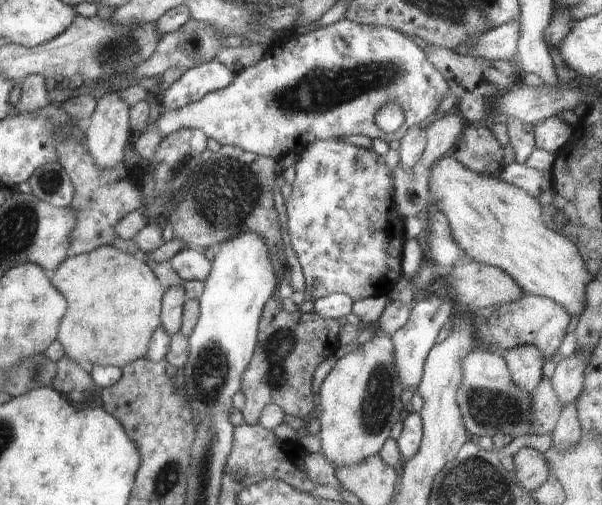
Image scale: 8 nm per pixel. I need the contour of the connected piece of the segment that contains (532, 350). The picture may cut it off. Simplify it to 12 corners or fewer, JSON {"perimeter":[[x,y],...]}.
{"perimeter":[[532,345],[505,349],[513,383],[532,393],[546,360]]}

